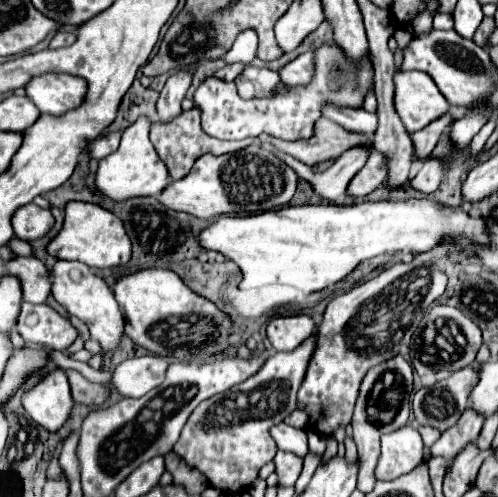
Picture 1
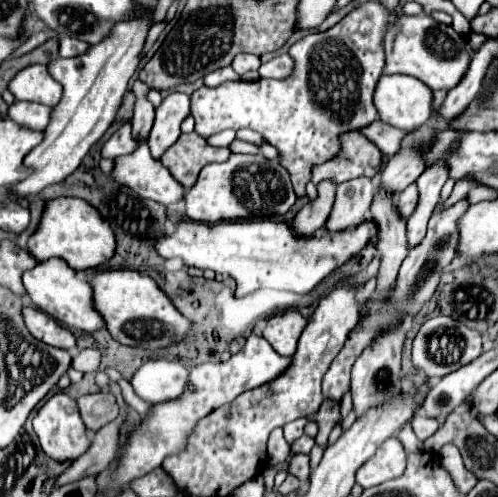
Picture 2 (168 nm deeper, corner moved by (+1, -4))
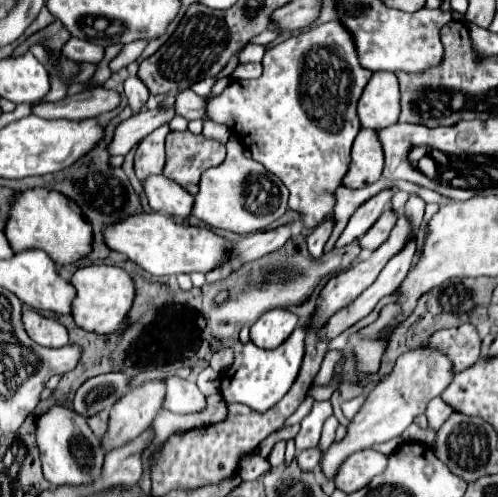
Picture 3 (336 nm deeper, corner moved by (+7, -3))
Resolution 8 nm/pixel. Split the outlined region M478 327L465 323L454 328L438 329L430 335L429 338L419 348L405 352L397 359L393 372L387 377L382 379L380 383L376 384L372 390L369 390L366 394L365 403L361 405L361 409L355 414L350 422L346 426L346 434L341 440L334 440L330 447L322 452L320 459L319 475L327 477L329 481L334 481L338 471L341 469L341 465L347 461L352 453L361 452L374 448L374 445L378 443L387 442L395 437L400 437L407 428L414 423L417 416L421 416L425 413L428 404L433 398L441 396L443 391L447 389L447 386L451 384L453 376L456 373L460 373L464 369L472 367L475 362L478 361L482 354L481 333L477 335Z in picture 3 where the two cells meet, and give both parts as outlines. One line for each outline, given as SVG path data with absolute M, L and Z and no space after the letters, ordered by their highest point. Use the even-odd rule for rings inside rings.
M470 323L454 328L438 329L427 338L423 346L429 350L441 352L451 362L453 374L460 373L460 371L472 367L482 354L482 335L481 333L477 335L477 330L479 330L478 327L470 325Z
M424 346L405 352L396 361L393 372L376 384L366 394L365 403L346 426L346 434L341 440L334 440L330 447L322 452L319 475L334 481L341 465L352 453L374 448L378 443L400 437L414 423L417 416L425 413L433 398L441 396L453 380L453 370L449 359L436 350Z

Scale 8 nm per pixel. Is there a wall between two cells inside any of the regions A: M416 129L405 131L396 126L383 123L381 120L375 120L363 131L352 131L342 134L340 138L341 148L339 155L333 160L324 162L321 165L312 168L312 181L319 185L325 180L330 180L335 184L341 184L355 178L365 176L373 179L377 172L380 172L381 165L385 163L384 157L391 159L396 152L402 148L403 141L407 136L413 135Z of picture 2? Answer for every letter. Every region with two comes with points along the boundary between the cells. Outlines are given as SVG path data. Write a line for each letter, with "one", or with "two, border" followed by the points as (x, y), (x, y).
A: two, border (361, 132), (374, 144), (384, 156)

